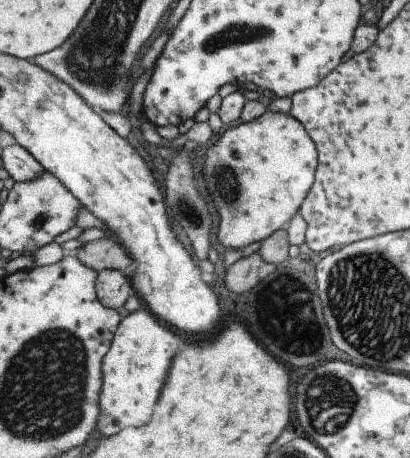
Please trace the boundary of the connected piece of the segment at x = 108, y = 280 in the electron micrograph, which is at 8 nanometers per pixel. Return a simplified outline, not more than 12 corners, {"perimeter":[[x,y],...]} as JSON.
{"perimeter":[[120,271],[97,272],[95,295],[102,306],[120,308],[131,294]]}

